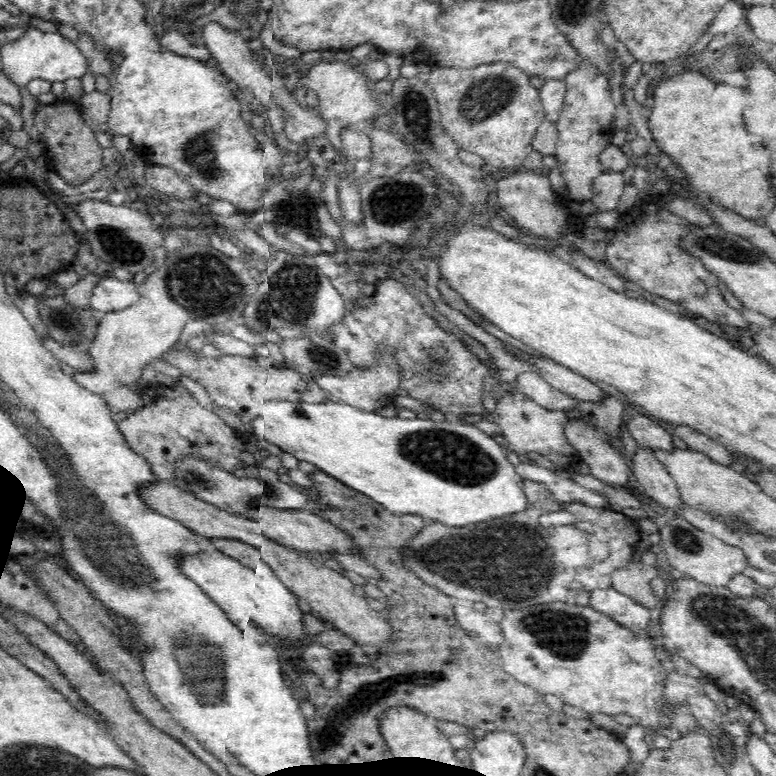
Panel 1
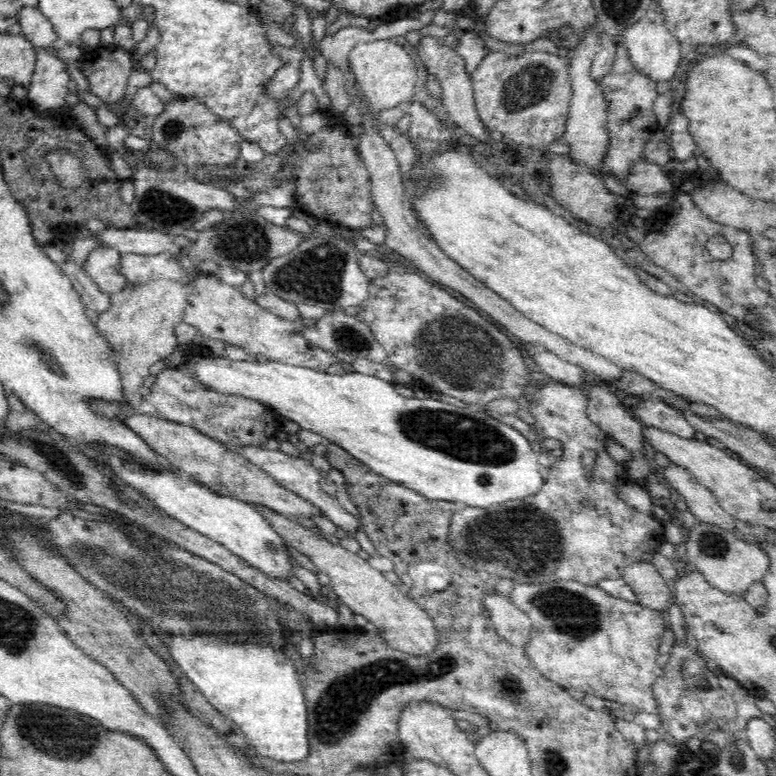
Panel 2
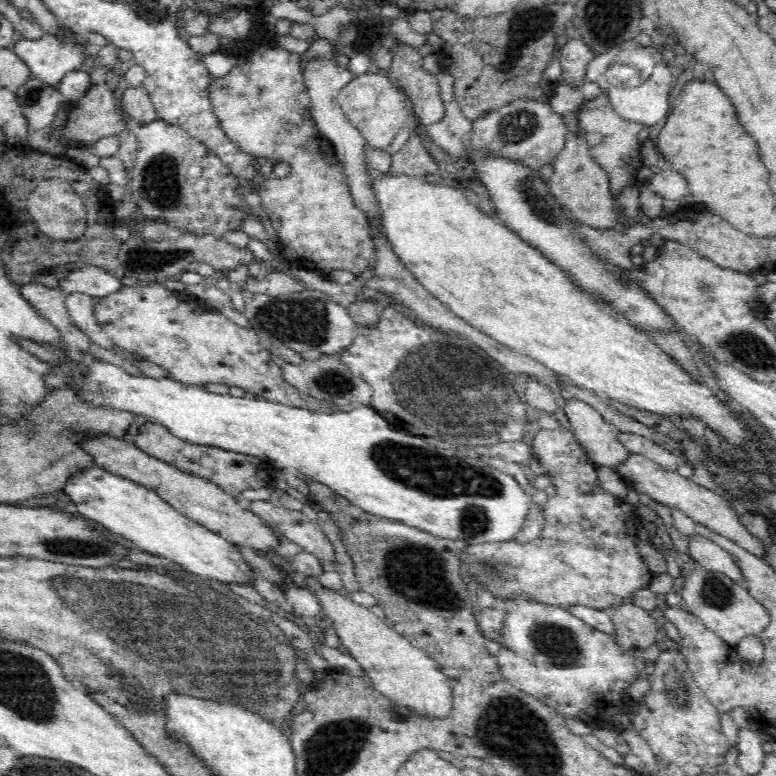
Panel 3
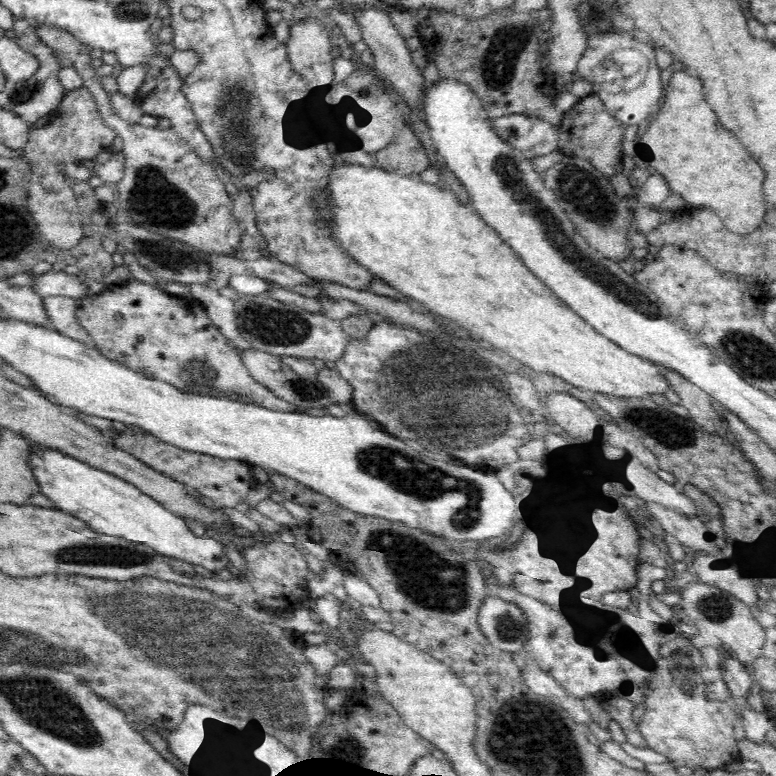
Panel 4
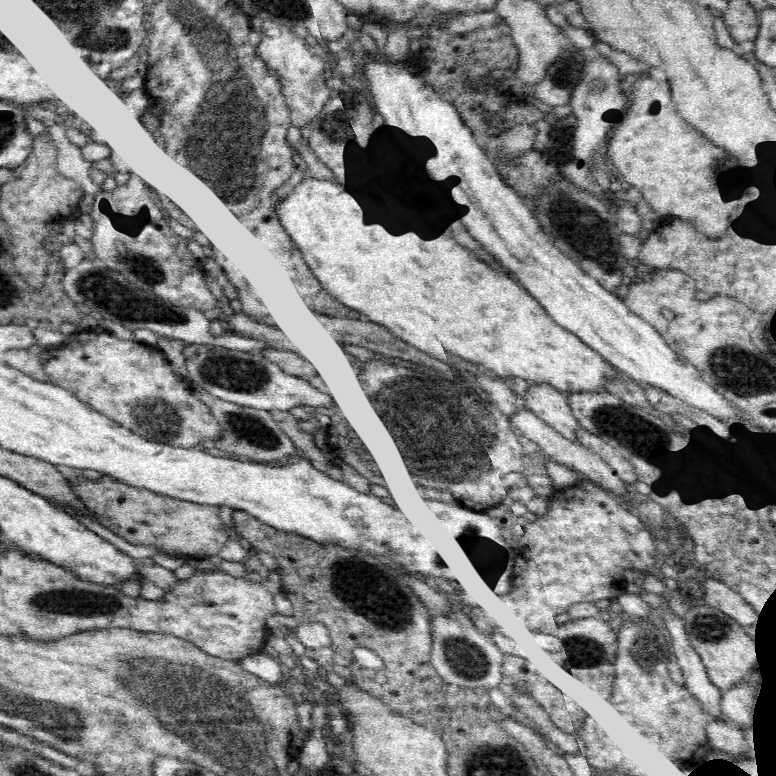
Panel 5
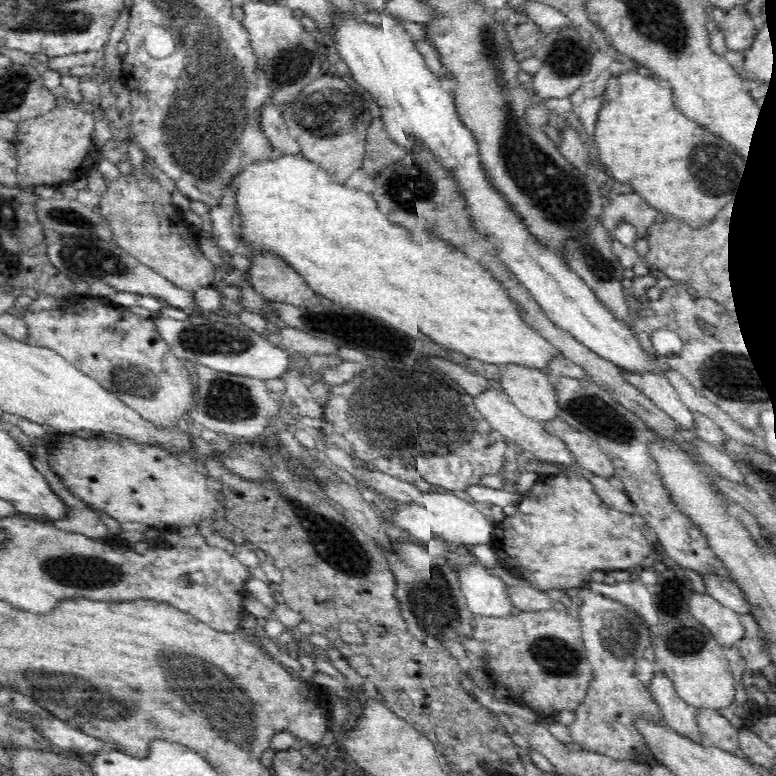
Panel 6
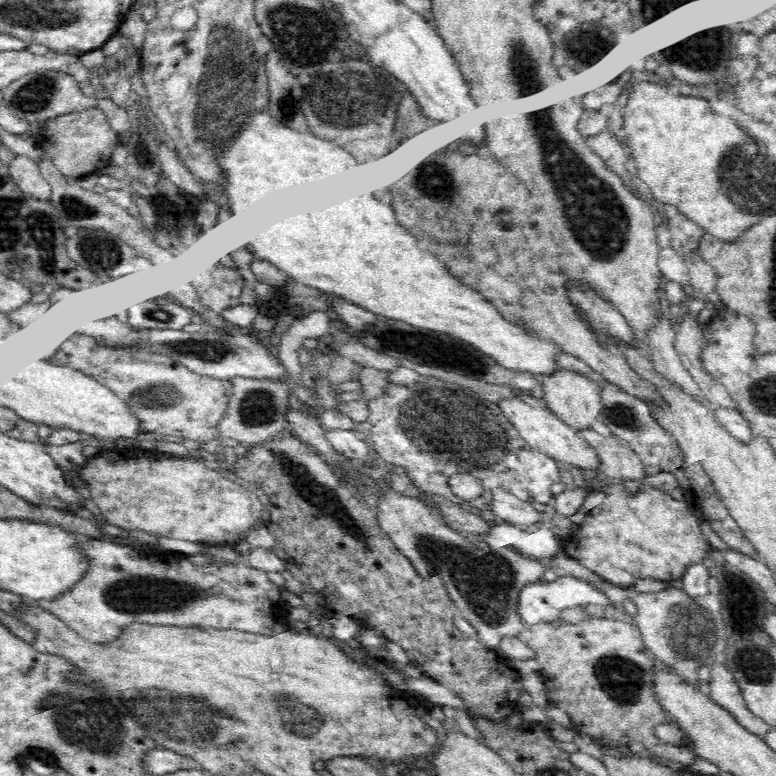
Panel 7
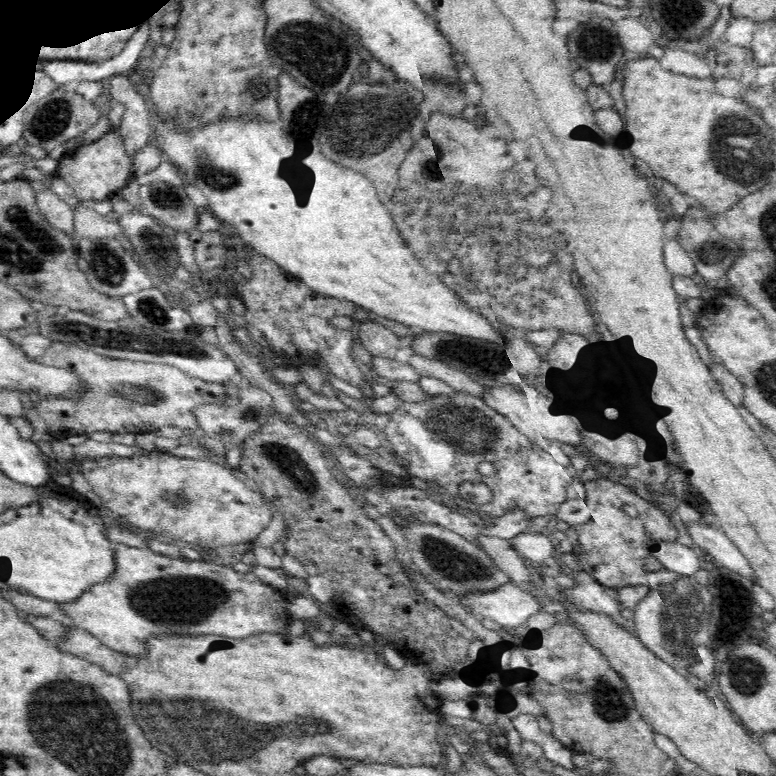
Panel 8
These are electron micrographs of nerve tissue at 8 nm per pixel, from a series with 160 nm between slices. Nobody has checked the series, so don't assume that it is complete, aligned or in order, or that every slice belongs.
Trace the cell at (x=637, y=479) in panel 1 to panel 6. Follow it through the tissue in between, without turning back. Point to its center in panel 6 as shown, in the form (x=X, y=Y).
(x=724, y=624)

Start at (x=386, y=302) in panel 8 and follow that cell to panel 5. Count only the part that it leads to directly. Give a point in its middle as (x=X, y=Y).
(x=369, y=255)

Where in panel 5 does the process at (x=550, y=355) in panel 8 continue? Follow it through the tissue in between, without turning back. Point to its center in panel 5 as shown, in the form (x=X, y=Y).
(x=548, y=406)

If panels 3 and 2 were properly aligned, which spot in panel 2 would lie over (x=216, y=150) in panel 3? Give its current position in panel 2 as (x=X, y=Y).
(x=228, y=114)

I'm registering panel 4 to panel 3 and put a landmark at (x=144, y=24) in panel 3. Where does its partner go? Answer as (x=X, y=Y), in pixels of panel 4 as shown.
(x=134, y=22)

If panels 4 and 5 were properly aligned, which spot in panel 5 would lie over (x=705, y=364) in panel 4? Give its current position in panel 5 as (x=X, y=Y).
(x=683, y=372)

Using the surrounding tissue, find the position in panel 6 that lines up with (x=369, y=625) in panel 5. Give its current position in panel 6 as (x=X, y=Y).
(x=353, y=596)

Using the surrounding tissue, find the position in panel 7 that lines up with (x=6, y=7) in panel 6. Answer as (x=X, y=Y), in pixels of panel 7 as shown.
(x=29, y=0)

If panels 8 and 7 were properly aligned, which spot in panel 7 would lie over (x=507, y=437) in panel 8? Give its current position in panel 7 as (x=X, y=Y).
(x=498, y=439)

